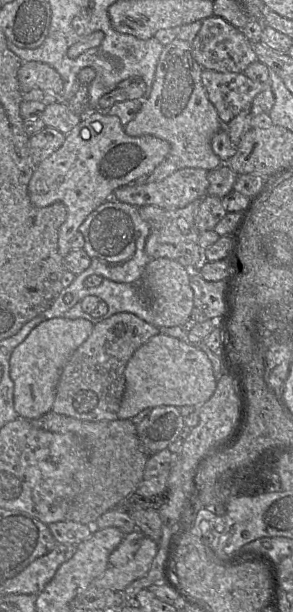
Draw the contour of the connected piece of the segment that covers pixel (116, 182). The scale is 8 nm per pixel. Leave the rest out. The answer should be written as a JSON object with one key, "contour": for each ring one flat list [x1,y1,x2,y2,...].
{"contour":[[96,109,86,113,65,136,63,144,35,166,28,183,29,198,34,206,46,207,61,202,67,209,67,218,58,231,60,255,64,258,71,251,71,240,81,224,114,190,151,173,169,152,170,145,163,139,127,135,116,116]]}

